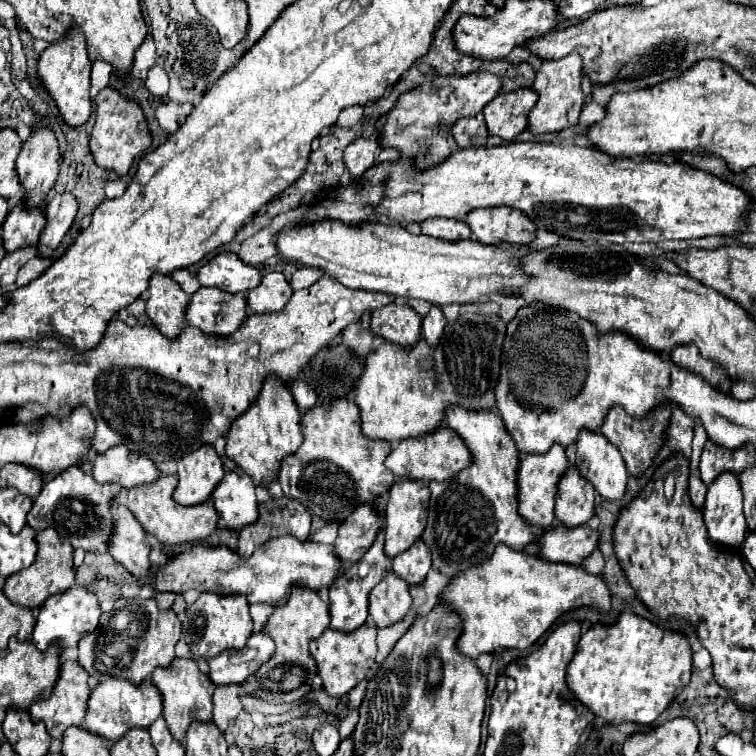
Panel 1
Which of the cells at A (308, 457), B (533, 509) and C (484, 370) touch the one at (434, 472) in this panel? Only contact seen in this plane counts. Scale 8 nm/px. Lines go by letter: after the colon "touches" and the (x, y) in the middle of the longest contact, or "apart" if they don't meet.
A: touches (387, 466)
B: apart
C: touches (418, 436)

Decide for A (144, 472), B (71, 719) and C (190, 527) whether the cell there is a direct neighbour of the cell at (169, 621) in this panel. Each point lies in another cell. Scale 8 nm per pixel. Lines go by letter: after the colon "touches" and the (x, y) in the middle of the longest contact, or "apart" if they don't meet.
A: apart
B: touches (82, 667)
C: apart

